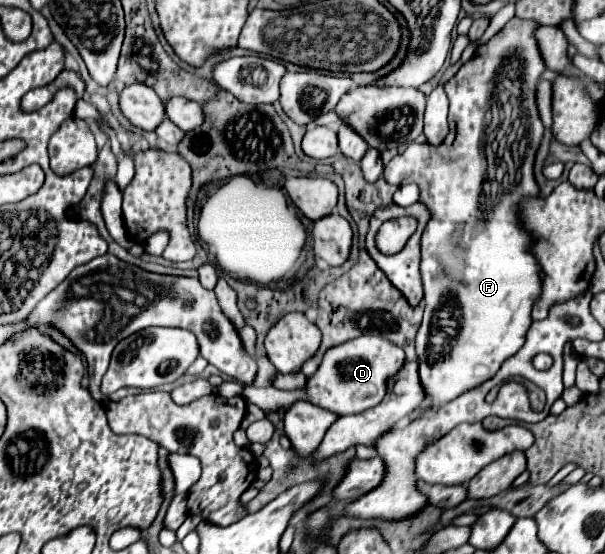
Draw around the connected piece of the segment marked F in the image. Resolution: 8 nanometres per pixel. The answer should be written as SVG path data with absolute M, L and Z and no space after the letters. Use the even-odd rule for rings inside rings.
M512 18L490 42L480 46L474 58L446 82L446 94L450 100L450 132L446 140L438 146L428 142L410 142L404 152L396 154L384 166L384 180L388 184L418 184L422 190L420 202L434 212L434 218L428 222L422 234L420 270L424 280L426 308L422 326L416 334L418 374L426 394L426 408L438 408L466 390L490 380L502 362L522 348L526 332L532 324L530 310L534 298L538 298L538 290L542 288L542 270L538 270L538 264L530 254L530 236L518 222L516 206L522 196L538 196L532 164L544 134L544 126L534 106L534 86L546 66L532 36L536 28L536 22ZM498 144L508 150L516 148L510 150L514 152L514 158L506 160L506 156L496 156L496 150L500 148ZM486 182L492 184L490 194L484 190ZM446 304L450 304L454 314L438 316L438 312L446 310Z

